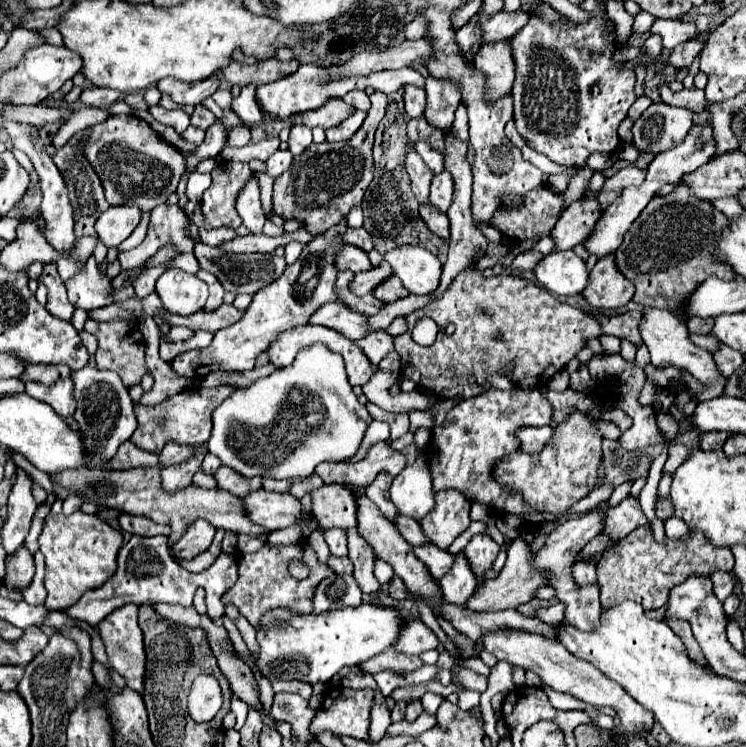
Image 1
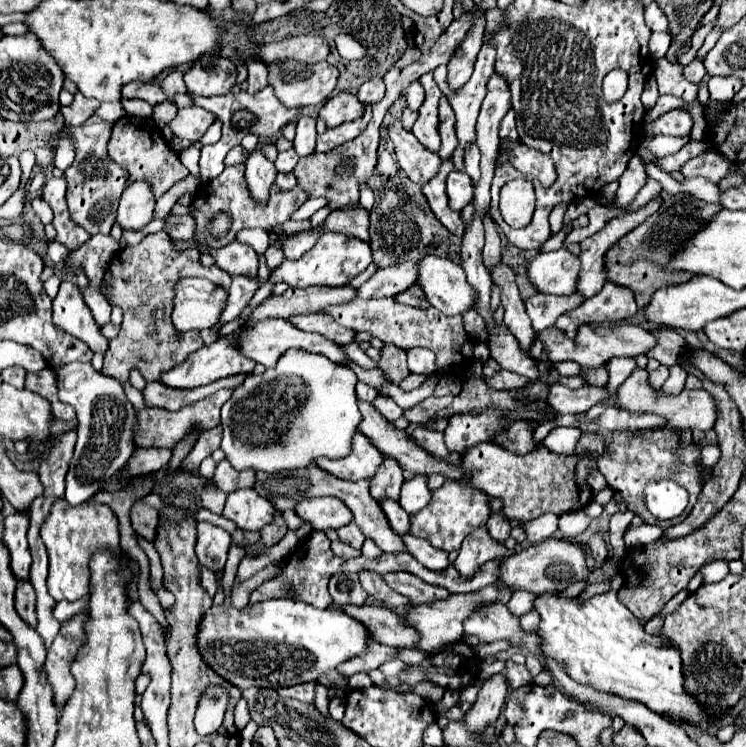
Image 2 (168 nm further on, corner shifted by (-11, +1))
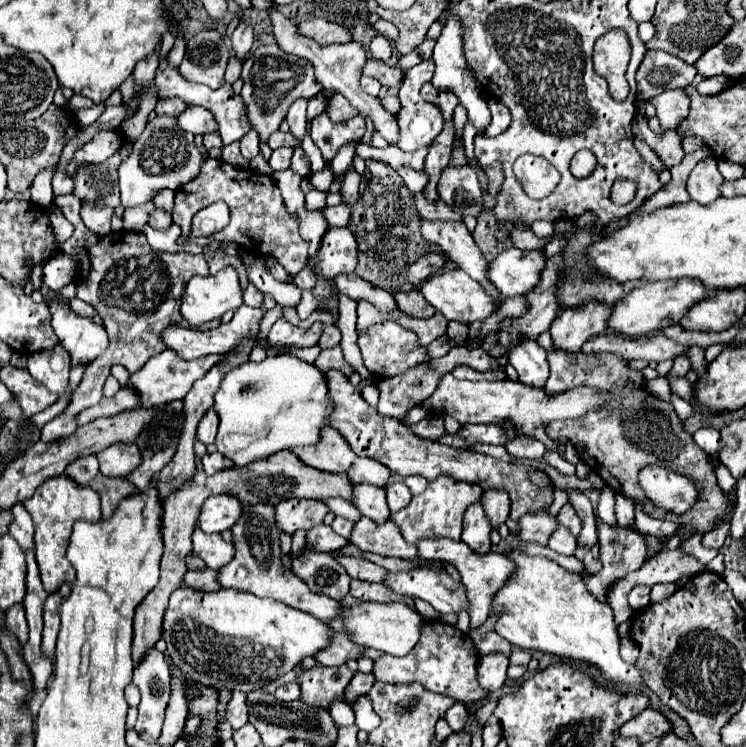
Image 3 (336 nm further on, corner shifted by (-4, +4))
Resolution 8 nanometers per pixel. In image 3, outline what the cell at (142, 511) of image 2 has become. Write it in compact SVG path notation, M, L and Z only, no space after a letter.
M98 474L90 482L90 488L96 490L102 498L102 518L104 520L108 520L116 512L116 506L124 498L130 498L132 494L136 494L136 488L126 478L106 478L102 474Z

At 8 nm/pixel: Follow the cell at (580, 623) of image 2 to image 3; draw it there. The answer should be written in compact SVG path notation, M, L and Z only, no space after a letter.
M518 548L506 554L516 562L516 572L492 604L492 610L504 610L494 628L496 634L522 650L538 650L588 662L596 666L610 684L646 686L644 670L624 662L620 656L620 634L612 608L586 590L580 574L566 572L548 558L526 556Z

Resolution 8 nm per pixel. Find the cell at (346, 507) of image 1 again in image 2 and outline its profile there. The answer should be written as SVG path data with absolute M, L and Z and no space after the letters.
M321 497L321 499L307 499L301 501L295 507L295 513L311 523L315 531L325 531L325 529L339 529L347 523L353 521L351 511L335 497Z

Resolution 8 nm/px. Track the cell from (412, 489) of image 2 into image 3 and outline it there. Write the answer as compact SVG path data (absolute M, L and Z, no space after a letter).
M394 482L386 486L386 498L388 498L388 506L392 512L402 510L404 506L408 506L408 502L412 500L412 492L408 490L408 486L404 482Z

